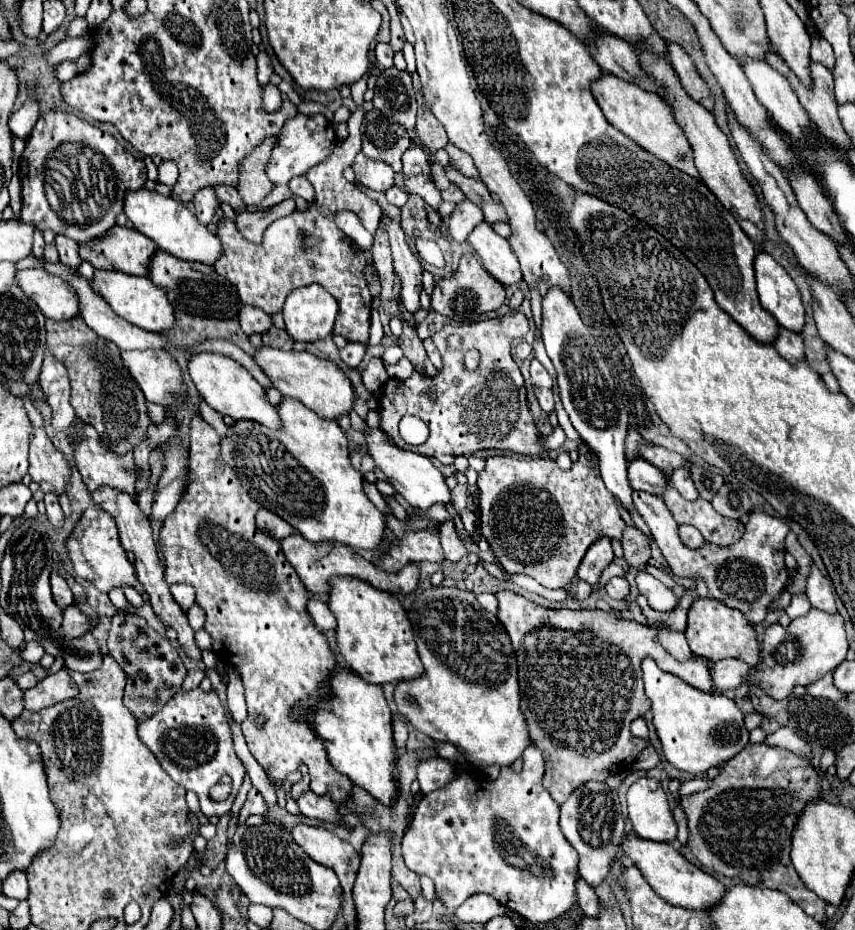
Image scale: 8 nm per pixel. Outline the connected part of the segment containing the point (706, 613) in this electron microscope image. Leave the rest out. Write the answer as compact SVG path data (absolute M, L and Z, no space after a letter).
M695 599L689 609L685 637L695 655L703 655L711 661L741 659L749 665L759 663L759 643L755 627L747 621L747 617L743 617L743 613L739 613L739 609L729 609L717 599Z

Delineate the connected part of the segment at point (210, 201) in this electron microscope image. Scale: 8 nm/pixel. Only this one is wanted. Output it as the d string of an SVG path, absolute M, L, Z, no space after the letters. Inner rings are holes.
M203 187L195 193L193 197L193 213L195 217L203 223L203 225L209 225L213 221L213 213L215 209L219 207L219 199L215 195L215 191L211 187Z

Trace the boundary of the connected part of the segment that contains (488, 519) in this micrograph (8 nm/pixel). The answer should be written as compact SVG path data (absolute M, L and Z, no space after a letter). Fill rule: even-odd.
M587 445L579 447L579 461L573 463L573 467L569 471L563 471L559 469L559 465L551 459L551 457L541 457L541 459L531 459L531 461L525 461L525 459L519 459L519 457L511 457L511 455L499 455L499 457L487 457L485 459L485 469L479 473L479 479L477 479L477 487L479 487L479 533L481 537L489 543L491 551L495 553L495 557L499 559L499 563L503 565L503 569L507 573L527 573L529 565L533 565L533 579L537 583L541 583L543 587L547 589L561 589L565 587L569 581L575 579L575 573L577 573L577 567L585 555L585 551L589 549L591 543L595 543L599 537L617 537L621 539L621 533L623 533L623 527L625 527L625 521L619 517L619 511L613 503L613 497L611 493L605 489L603 481L597 477L597 473L589 467L587 463L587 457L595 459L597 463L597 457L593 457L593 451L589 451Z

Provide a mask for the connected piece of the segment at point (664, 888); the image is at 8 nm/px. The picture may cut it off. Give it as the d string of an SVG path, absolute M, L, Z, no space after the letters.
M627 833L621 841L621 849L625 857L633 861L633 865L643 873L645 881L651 885L651 889L665 899L669 905L683 907L683 909L709 909L713 907L719 899L725 887L693 863L689 863L679 851L675 851L669 843L655 843L637 837L635 833Z

